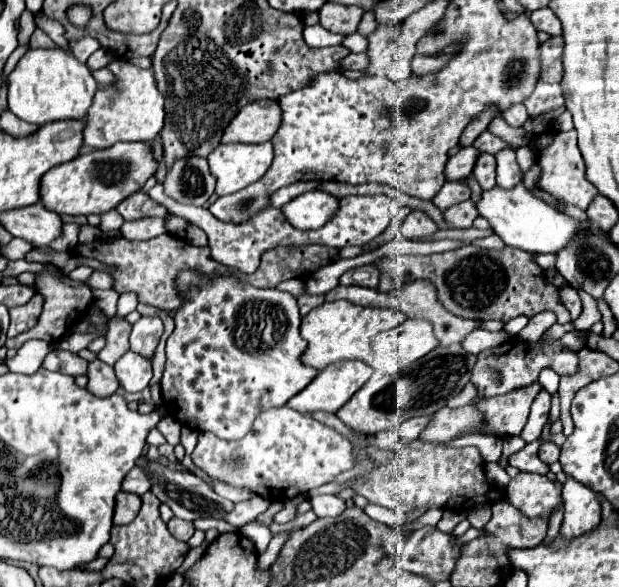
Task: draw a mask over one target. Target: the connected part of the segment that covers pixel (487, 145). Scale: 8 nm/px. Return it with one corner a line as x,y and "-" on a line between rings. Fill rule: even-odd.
483,132
475,142
475,148
479,150
479,152
489,152
489,154
497,154
499,150
503,150
503,148
507,148
507,146
511,146
511,144
507,144
507,142
503,142
499,136
495,136
495,134
491,134
491,132

